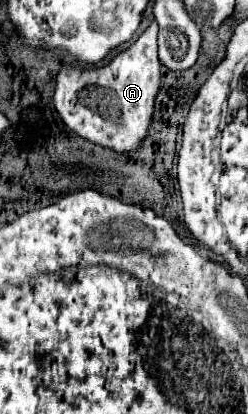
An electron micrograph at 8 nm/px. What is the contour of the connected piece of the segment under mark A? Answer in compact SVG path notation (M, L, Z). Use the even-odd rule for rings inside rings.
M153 21L133 47L117 53L107 67L75 69L71 65L63 65L57 75L53 105L73 133L123 155L141 147L153 119L155 95L161 85L158 30L158 24Z

